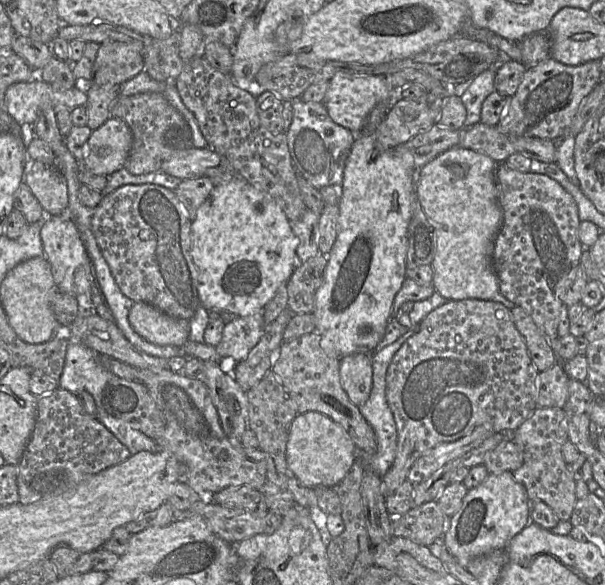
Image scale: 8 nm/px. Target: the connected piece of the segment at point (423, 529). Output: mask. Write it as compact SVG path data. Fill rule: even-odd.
M433 500L393 518L392 535L407 538L417 544L430 547L437 539L442 539L448 530L450 517Z

